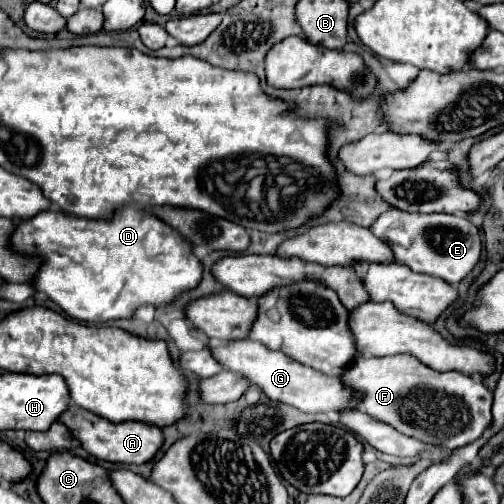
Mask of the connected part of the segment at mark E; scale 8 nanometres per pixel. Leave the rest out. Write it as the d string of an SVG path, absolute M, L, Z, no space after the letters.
M390 208L374 220L370 230L372 234L376 234L376 238L384 240L392 248L396 262L406 264L414 272L442 278L452 286L456 286L480 260L482 242L478 236L478 228L470 224L462 214L410 214Z

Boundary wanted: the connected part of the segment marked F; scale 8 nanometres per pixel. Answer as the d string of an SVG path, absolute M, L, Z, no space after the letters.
M406 354L386 356L386 358L356 356L354 362L344 368L340 382L350 390L354 390L356 394L364 394L360 398L358 410L364 410L372 418L384 424L390 424L400 434L422 440L426 444L442 444L450 450L454 450L456 446L466 446L468 442L474 442L476 438L480 438L480 434L484 432L484 426L488 426L488 422L492 420L492 414L490 414L492 392L482 382L462 372L438 372L430 366L424 366L422 362L416 362L416 358Z

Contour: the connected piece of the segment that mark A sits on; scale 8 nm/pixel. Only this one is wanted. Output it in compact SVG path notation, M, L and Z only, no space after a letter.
M70 406L60 418L58 418L72 434L74 438L80 442L80 446L100 458L100 460L108 460L108 462L120 462L120 464L144 464L148 460L154 458L154 454L158 452L158 448L162 446L164 438L162 438L162 430L154 424L146 424L146 422L110 422L106 418L100 418L80 406Z

